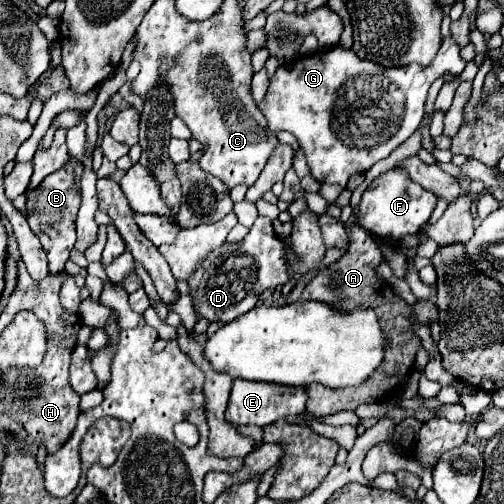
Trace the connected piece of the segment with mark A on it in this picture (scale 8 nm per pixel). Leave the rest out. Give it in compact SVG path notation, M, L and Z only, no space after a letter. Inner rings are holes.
M353 228L353 246L349 246L347 254L343 258L339 258L337 262L325 266L305 286L305 290L301 294L303 300L317 300L339 312L371 308L371 310L375 310L379 324L381 324L381 332L385 336L385 356L383 356L381 366L359 386L331 390L323 384L309 384L305 388L309 394L307 412L313 416L329 416L329 414L335 414L341 410L355 410L359 404L383 402L385 396L389 394L389 390L391 390L391 394L397 392L399 382L411 372L411 368L415 364L415 354L421 348L421 340L415 336L415 332L411 328L411 320L417 318L419 322L429 324L431 320L439 318L437 306L433 300L423 300L415 306L409 306L405 300L397 298L397 294L391 290L391 286L387 282L383 282L375 272L375 266L379 266L381 262L383 262L383 254L381 254L377 242L363 228Z

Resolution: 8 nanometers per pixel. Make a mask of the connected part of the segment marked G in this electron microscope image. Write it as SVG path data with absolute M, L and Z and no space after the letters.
M453 36L443 38L439 52L429 66L407 64L397 68L385 68L371 60L361 60L353 50L333 46L327 50L317 50L313 54L297 56L295 60L279 66L271 78L269 90L261 100L259 108L267 118L271 132L277 134L279 130L285 130L297 138L299 148L311 168L311 176L317 182L339 184L345 188L347 180L353 174L367 172L375 162L387 158L399 144L403 144L419 128L425 114L429 86L445 72L455 70L455 74L461 74L463 68L465 62L459 56L459 46L453 40Z

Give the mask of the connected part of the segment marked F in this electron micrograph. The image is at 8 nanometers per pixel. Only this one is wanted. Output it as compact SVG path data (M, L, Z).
M393 168L369 184L359 204L359 218L361 218L361 226L377 234L381 240L397 242L407 234L419 232L433 214L435 204L437 198L433 196L433 192L427 192L417 182L413 182L407 170Z

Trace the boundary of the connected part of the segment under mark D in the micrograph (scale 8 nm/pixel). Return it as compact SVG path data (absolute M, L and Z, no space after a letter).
M259 216L255 220L255 224L251 226L249 234L239 242L239 248L241 248L243 254L253 256L253 258L227 258L227 260L235 260L237 264L241 264L243 270L235 270L235 274L231 274L231 276L239 276L239 278L215 278L215 250L209 252L207 258L197 266L197 270L187 278L189 294L193 298L195 312L201 318L209 320L209 322L223 322L223 324L227 324L227 322L239 318L241 314L245 314L251 308L255 308L255 304L259 302L259 296L265 290L275 288L279 284L283 286L289 280L283 242L275 234L273 224L271 224L269 218Z

